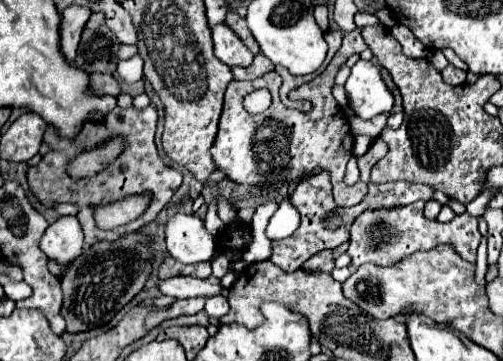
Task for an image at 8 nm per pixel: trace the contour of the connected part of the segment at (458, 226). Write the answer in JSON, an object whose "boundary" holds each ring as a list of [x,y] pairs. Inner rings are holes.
{"boundary":[[[416,201],[406,207],[390,207],[390,209],[370,209],[352,223],[350,227],[350,247],[348,255],[352,257],[352,267],[358,269],[364,263],[374,265],[394,265],[402,261],[406,255],[416,251],[430,251],[440,243],[452,243],[454,249],[470,263],[476,263],[476,249],[480,245],[482,235],[478,233],[478,219],[470,213],[456,215],[450,223],[430,221],[422,213],[424,203]]]}

